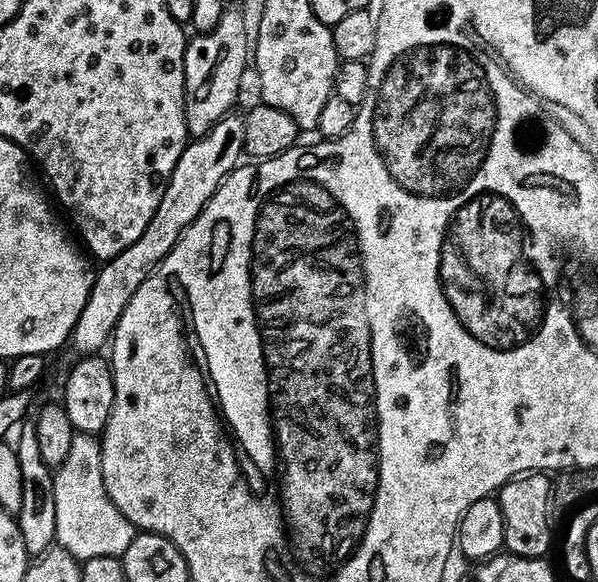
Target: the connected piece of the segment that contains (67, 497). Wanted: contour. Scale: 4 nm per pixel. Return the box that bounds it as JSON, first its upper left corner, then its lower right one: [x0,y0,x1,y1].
[53,432,136,563]

